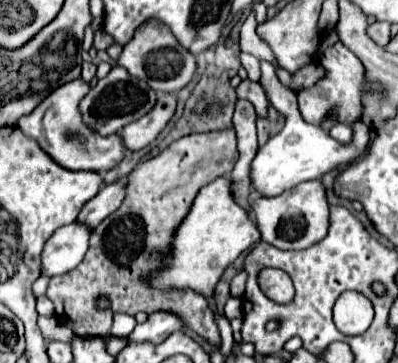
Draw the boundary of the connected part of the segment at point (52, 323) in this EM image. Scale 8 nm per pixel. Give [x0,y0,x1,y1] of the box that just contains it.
[39,316,73,342]

